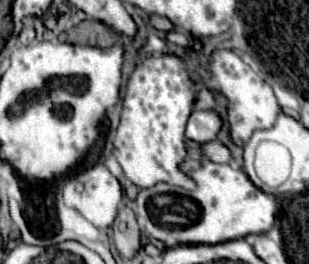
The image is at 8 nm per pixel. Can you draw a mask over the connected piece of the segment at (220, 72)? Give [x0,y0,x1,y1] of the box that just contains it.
[208,49,280,145]

